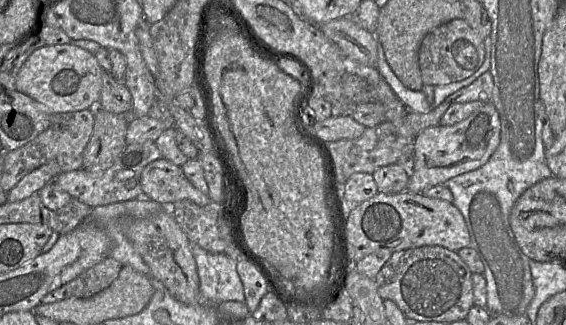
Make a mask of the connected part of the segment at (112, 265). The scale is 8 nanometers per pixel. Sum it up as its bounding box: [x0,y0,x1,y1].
[42,256,123,303]

